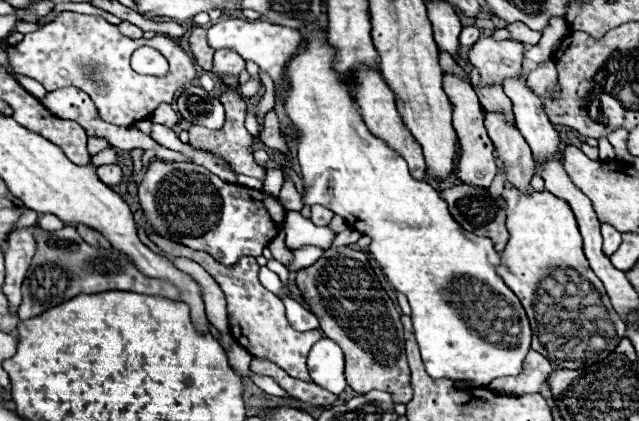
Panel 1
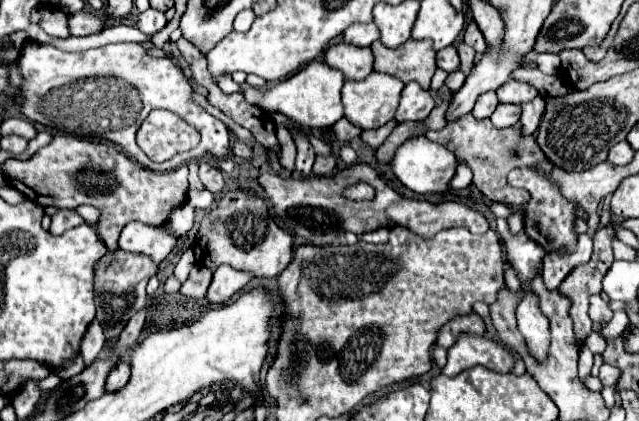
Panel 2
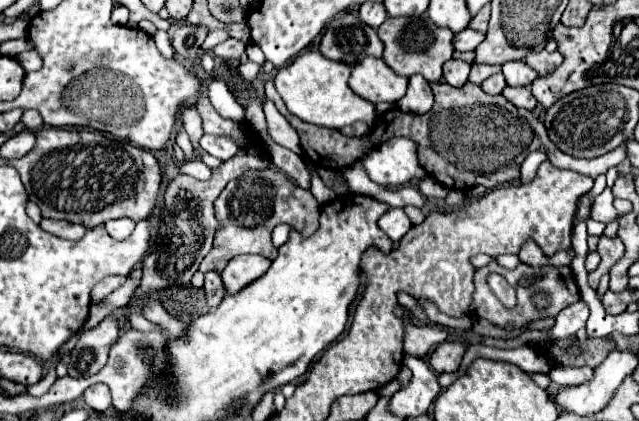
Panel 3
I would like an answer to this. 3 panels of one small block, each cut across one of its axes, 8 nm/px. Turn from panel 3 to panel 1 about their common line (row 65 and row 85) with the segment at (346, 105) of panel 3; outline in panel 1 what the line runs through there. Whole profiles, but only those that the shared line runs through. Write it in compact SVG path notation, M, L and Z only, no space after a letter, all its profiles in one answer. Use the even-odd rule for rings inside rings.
M312 30L310 36L306 38L306 48L294 56L288 64L296 64L296 66L288 66L286 68L286 114L292 120L292 126L298 130L298 160L300 160L300 168L302 168L302 180L304 180L304 194L302 194L302 202L304 206L314 206L314 204L322 204L326 208L330 208L336 216L342 216L346 220L348 226L352 226L354 230L358 230L364 236L370 236L370 254L374 256L374 260L380 264L380 268L384 270L388 282L402 292L408 302L410 302L410 318L412 318L412 326L414 326L414 334L416 334L416 342L420 346L420 354L422 354L422 362L426 366L426 372L432 378L448 378L448 380L470 380L470 386L482 386L486 388L492 380L502 378L502 376L516 376L518 372L522 372L522 364L524 358L530 350L530 340L532 340L532 330L528 324L528 316L520 304L520 300L514 296L514 292L510 292L510 288L504 284L504 280L496 274L496 268L500 266L500 254L494 250L492 240L486 236L476 236L472 232L466 232L458 222L452 220L450 212L448 212L448 204L440 198L440 192L436 192L428 182L418 182L410 176L406 162L386 144L382 144L382 140L378 140L376 136L372 136L366 128L366 124L362 122L362 116L358 112L358 108L352 104L352 94L350 88L346 86L346 82L342 82L338 78L338 74L332 68L332 58L334 58L334 50L328 46L326 34ZM454 292L462 292L462 296L466 296L464 300L452 300ZM470 326L478 326L478 334L470 328ZM494 342L494 344L490 344Z

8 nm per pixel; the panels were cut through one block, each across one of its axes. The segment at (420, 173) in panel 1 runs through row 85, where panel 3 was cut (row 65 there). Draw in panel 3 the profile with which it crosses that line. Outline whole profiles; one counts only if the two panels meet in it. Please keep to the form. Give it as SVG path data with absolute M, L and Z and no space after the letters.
M368 58L352 68L348 84L354 94L366 98L372 104L396 104L406 94L408 78L394 74L382 58Z

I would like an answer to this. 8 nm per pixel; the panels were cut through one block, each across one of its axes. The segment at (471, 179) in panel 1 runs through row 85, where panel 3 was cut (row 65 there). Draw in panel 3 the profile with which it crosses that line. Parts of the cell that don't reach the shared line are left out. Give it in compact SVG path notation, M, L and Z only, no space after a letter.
M448 60L444 64L444 80L450 84L450 86L464 86L466 84L466 78L468 78L468 72L470 72L470 64L468 62L462 62L462 60Z

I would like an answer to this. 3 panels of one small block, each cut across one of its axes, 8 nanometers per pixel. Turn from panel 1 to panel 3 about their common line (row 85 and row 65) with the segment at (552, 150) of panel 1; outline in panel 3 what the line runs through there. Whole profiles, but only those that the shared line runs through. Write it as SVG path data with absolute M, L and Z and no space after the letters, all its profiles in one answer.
M506 62L502 66L502 74L504 74L508 86L530 86L538 76L524 62Z

